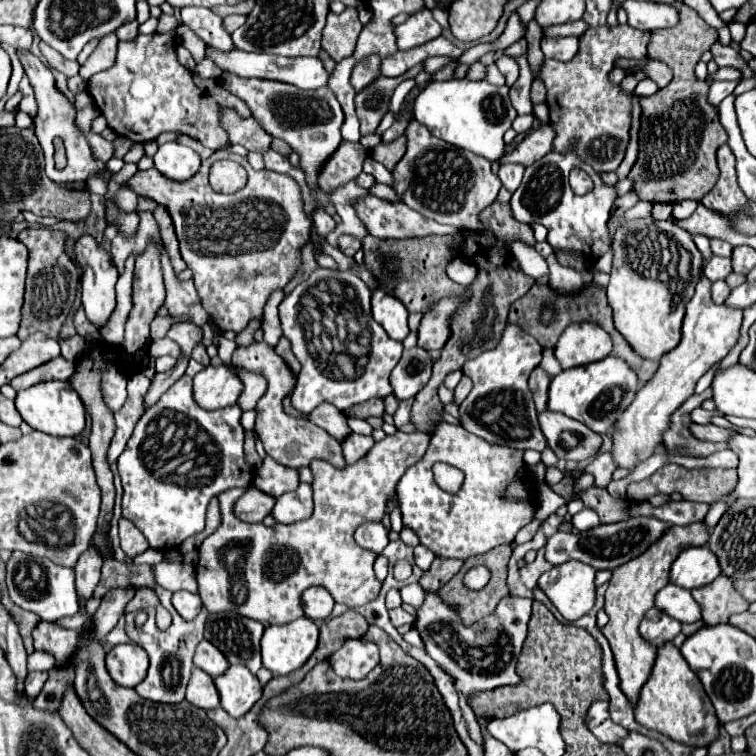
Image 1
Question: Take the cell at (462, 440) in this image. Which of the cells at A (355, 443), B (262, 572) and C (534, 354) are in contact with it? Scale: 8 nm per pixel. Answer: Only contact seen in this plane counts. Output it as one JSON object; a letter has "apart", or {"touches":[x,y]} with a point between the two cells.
{"A":"apart","B":{"touches":[411,465]},"C":{"touches":[488,441]}}

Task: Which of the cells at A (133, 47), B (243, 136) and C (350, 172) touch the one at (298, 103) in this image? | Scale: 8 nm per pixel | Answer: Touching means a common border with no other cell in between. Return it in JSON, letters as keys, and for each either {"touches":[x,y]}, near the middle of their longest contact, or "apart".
{"A":{"touches":[236,95]},"B":{"touches":[262,126]},"C":{"touches":[328,161]}}

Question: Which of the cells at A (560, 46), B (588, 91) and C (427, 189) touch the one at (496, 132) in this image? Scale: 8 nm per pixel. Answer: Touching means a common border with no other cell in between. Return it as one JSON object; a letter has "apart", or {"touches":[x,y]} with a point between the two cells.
{"A":"apart","B":"apart","C":{"touches":[450,143]}}

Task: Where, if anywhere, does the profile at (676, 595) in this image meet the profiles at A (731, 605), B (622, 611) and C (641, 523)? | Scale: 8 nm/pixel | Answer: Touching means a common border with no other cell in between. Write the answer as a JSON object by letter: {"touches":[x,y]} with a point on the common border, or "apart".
{"A":{"touches":[697,603]},"B":{"touches":[657,592]},"C":"apart"}

